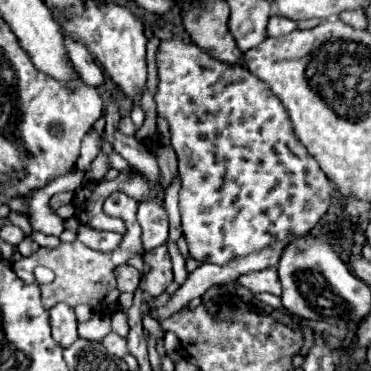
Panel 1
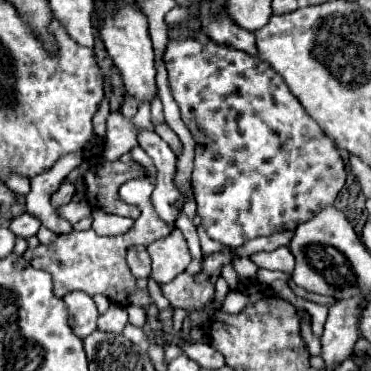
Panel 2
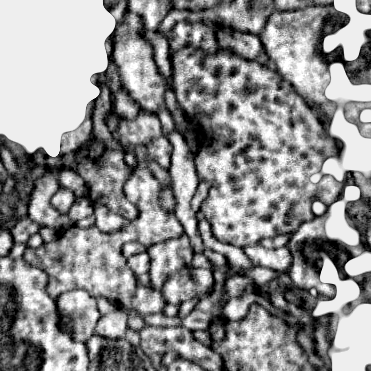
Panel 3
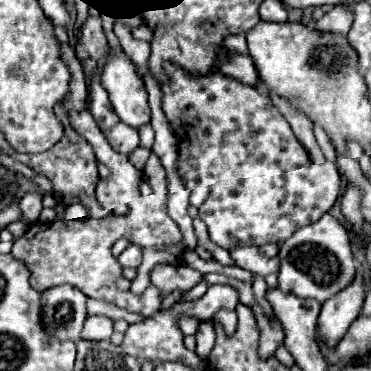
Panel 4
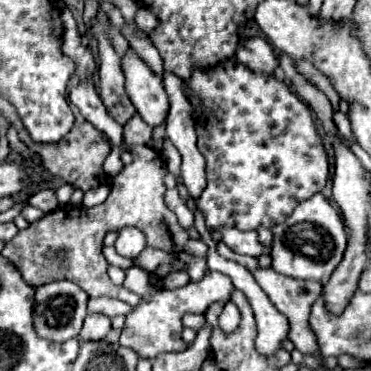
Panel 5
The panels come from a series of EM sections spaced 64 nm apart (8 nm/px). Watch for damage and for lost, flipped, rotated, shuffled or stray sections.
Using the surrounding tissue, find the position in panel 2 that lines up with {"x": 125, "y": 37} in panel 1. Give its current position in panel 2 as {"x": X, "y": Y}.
{"x": 128, "y": 23}

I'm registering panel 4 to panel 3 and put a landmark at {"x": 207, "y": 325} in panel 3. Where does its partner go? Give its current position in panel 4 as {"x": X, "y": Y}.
{"x": 193, "y": 327}

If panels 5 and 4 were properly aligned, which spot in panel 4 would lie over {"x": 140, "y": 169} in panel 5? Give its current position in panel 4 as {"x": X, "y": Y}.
{"x": 124, "y": 184}

